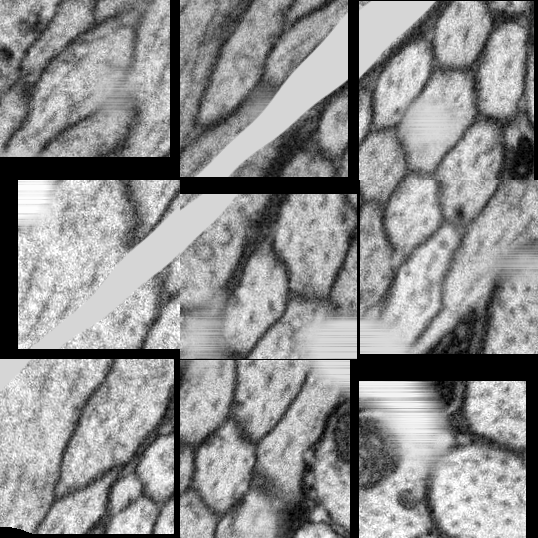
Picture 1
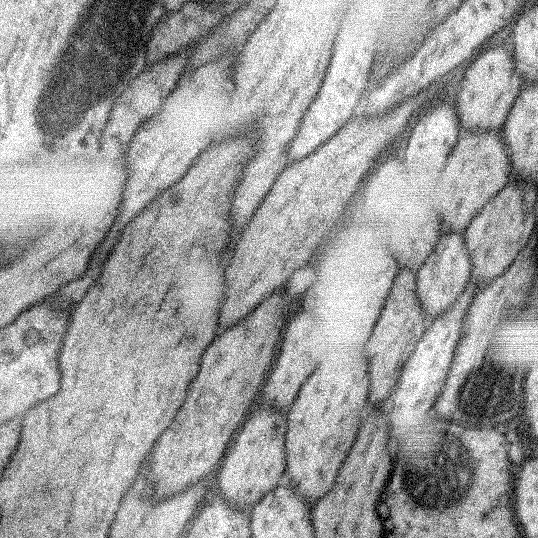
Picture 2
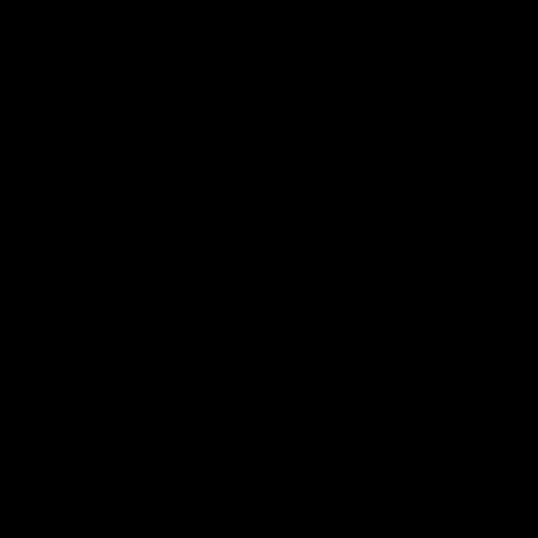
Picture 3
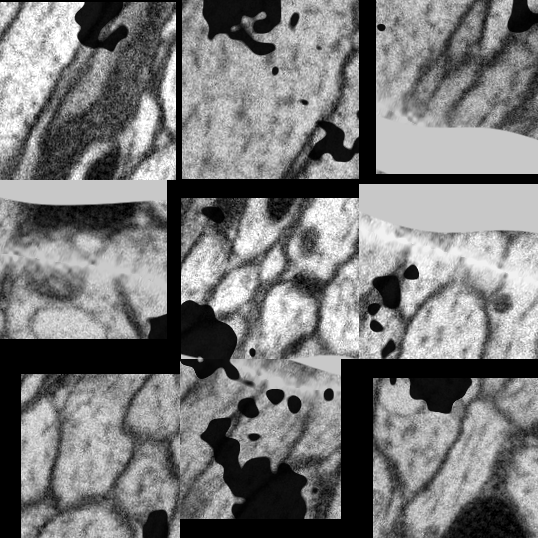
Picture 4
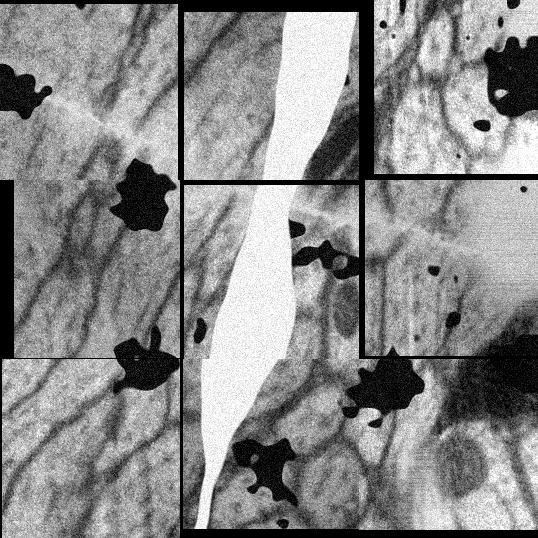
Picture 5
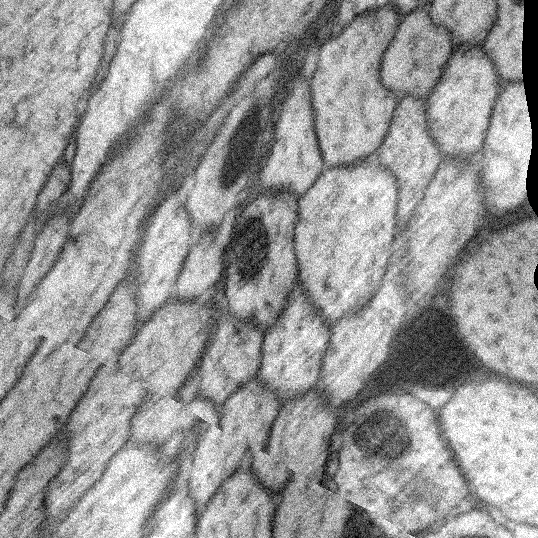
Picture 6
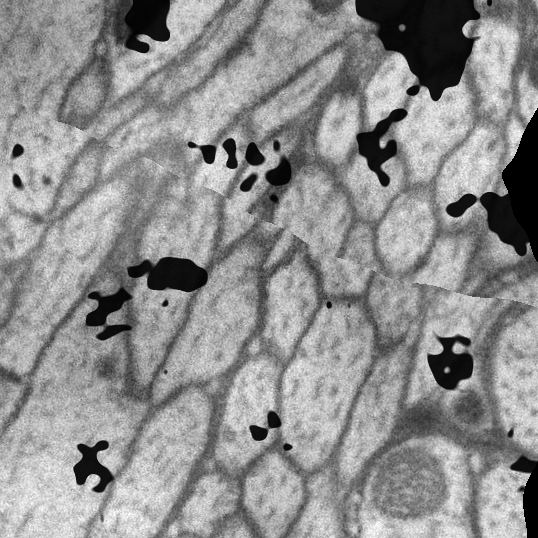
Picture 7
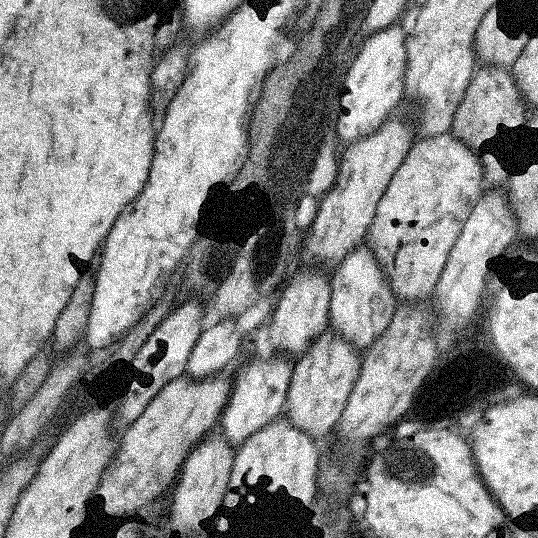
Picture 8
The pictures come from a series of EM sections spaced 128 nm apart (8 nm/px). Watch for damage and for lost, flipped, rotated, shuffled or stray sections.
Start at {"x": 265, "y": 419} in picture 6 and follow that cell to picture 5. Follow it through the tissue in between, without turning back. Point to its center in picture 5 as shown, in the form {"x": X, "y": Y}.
{"x": 338, "y": 491}

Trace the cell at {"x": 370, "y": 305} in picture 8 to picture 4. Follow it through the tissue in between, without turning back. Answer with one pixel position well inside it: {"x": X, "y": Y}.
{"x": 355, "y": 314}

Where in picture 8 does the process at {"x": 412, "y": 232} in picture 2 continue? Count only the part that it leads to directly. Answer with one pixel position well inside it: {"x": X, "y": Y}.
{"x": 499, "y": 44}

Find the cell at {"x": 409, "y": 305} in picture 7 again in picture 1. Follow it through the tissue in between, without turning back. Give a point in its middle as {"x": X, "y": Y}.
{"x": 365, "y": 268}

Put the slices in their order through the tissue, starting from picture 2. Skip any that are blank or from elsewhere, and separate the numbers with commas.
2, 1, 7, 5, 6, 4, 8

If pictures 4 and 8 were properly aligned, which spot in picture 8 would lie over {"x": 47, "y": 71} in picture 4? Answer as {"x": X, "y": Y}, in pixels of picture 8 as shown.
{"x": 220, "y": 122}

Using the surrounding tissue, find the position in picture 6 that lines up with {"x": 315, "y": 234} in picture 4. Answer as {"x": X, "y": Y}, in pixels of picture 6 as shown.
{"x": 259, "y": 228}

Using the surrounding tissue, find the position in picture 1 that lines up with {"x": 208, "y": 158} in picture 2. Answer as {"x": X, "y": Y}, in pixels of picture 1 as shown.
{"x": 141, "y": 69}

